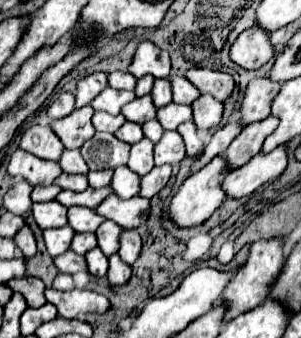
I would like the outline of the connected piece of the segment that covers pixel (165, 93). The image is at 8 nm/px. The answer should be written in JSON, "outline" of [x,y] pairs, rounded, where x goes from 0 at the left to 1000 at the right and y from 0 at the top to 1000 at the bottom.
{"outline":[[[528,231],[502,266],[502,284],[508,284],[508,302],[522,320],[542,320],[555,308],[575,302],[568,290],[568,243],[555,231]]]}

